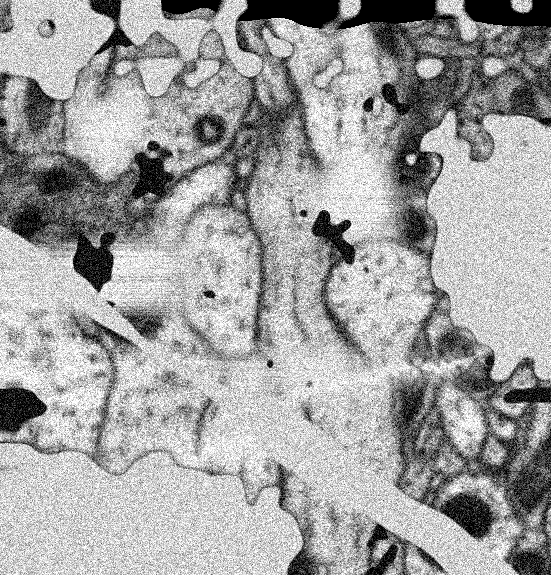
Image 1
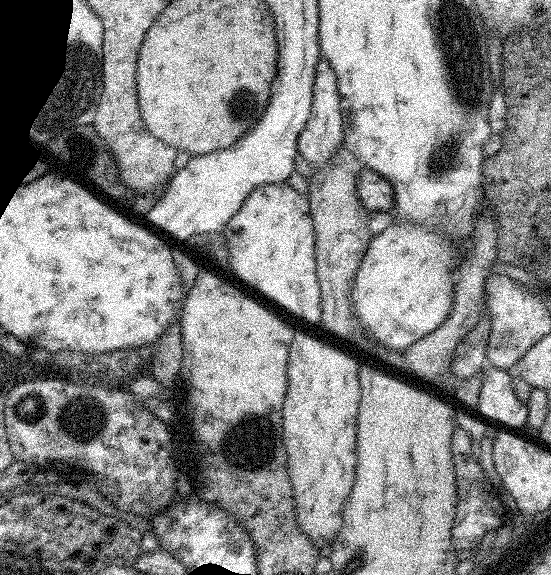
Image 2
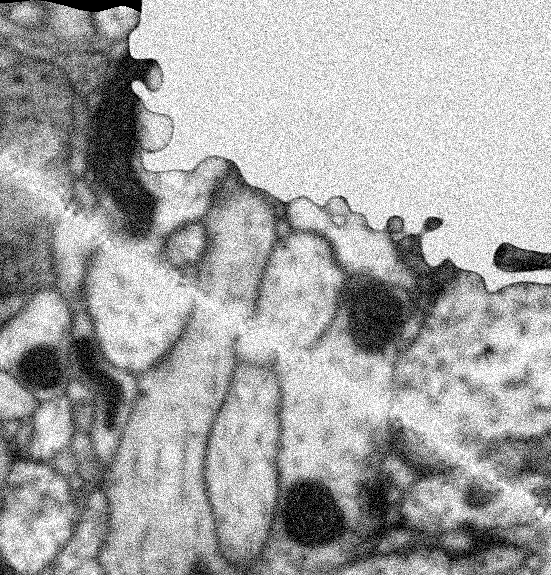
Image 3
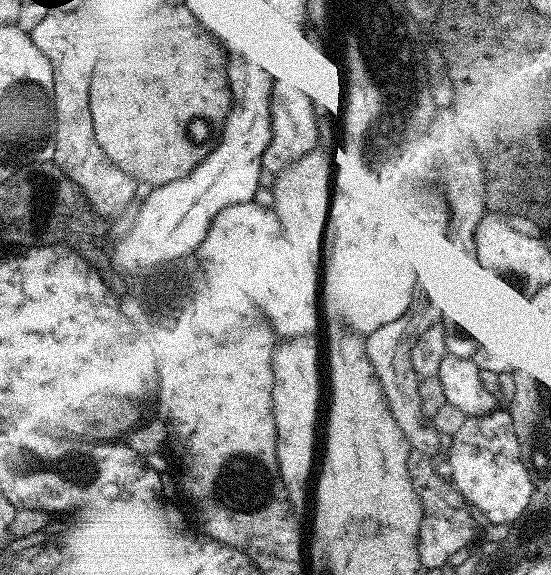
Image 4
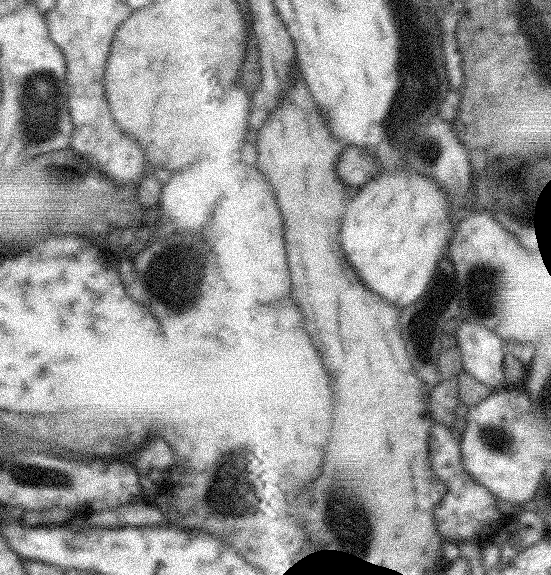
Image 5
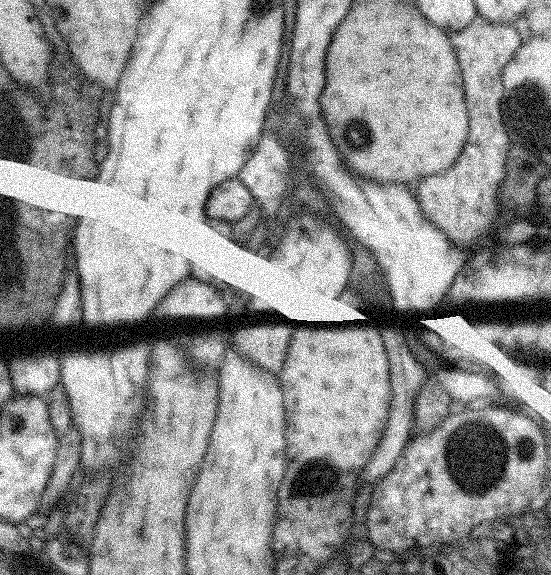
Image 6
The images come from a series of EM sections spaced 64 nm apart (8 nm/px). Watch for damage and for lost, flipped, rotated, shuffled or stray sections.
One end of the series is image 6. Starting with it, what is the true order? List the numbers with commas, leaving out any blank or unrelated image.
6, 2, 4, 3, 5, 1

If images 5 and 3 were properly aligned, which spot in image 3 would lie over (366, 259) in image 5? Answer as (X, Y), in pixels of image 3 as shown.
(162, 320)

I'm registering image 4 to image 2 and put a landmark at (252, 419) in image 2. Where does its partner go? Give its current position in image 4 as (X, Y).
(243, 465)

